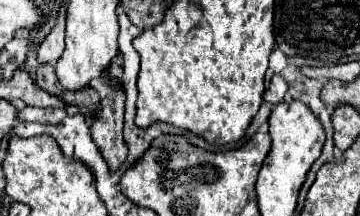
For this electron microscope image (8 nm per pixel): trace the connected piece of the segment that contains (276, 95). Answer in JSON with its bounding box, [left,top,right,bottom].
[262,74,288,104]

